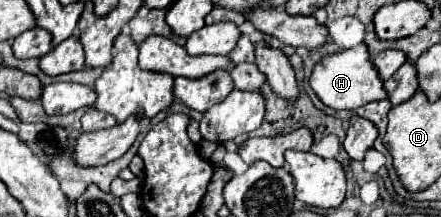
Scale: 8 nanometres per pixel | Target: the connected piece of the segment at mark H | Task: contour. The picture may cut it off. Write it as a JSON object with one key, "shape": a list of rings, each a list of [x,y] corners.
{"shape":[[[365,43],[321,59],[311,75],[311,89],[327,107],[333,109],[357,109],[365,103],[385,99],[383,83],[385,81],[381,79],[381,75],[377,75],[377,69],[373,67],[369,55],[369,47],[365,47]]]}

